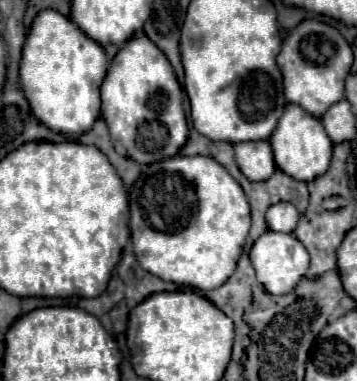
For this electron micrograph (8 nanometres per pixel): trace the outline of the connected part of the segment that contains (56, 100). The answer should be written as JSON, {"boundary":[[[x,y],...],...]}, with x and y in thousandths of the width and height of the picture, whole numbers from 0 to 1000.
{"boundary":[[[120,26],[98,42],[64,121],[53,220],[81,262],[98,310],[148,346],[227,357],[261,336],[283,294],[277,231],[305,178],[294,131],[238,94],[216,63],[160,26]]]}

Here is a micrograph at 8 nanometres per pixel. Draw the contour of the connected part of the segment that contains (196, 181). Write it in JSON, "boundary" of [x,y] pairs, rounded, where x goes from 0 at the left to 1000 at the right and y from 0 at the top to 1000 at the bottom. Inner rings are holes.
{"boundary":[[[490,409],[406,441],[395,467],[361,499],[367,630],[378,672],[401,709],[507,751],[557,761],[613,756],[658,709],[703,593],[697,530],[653,478],[653,462],[585,409]]]}

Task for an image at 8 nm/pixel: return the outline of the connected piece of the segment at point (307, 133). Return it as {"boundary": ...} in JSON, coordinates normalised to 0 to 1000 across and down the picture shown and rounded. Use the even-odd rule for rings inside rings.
{"boundary":[[[804,273],[793,304],[782,310],[782,325],[759,357],[759,383],[765,383],[765,409],[770,430],[782,446],[798,446],[815,467],[832,467],[843,478],[871,478],[910,457],[927,425],[927,399],[933,399],[933,373],[922,367],[905,325],[894,310],[871,304],[832,273]]]}

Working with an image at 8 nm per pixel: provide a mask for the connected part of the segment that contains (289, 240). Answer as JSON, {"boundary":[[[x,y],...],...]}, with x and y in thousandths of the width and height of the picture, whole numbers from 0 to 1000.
{"boundary":[[[748,604],[709,640],[697,672],[703,672],[703,693],[709,693],[714,714],[720,714],[720,735],[765,777],[821,766],[821,756],[838,745],[838,735],[854,724],[854,714],[866,703],[866,661],[854,656],[854,646],[821,614],[787,614],[787,609]]]}

